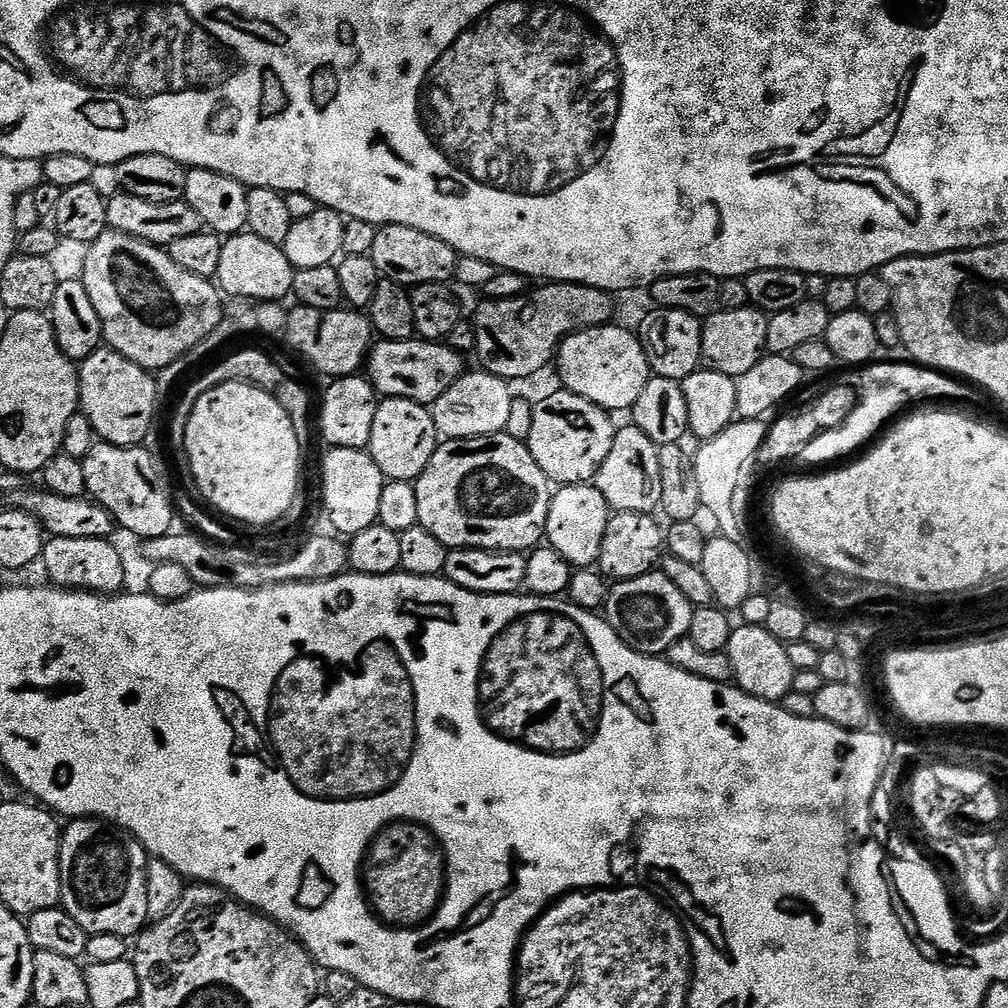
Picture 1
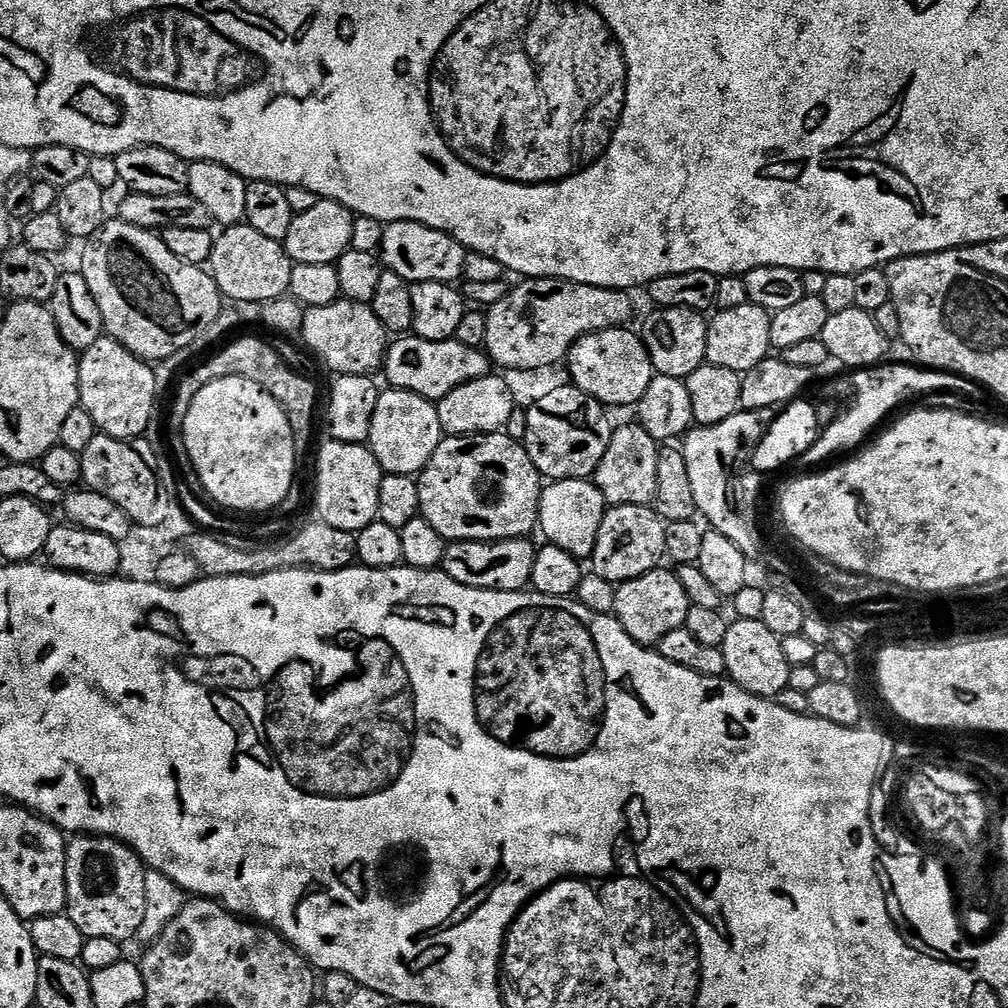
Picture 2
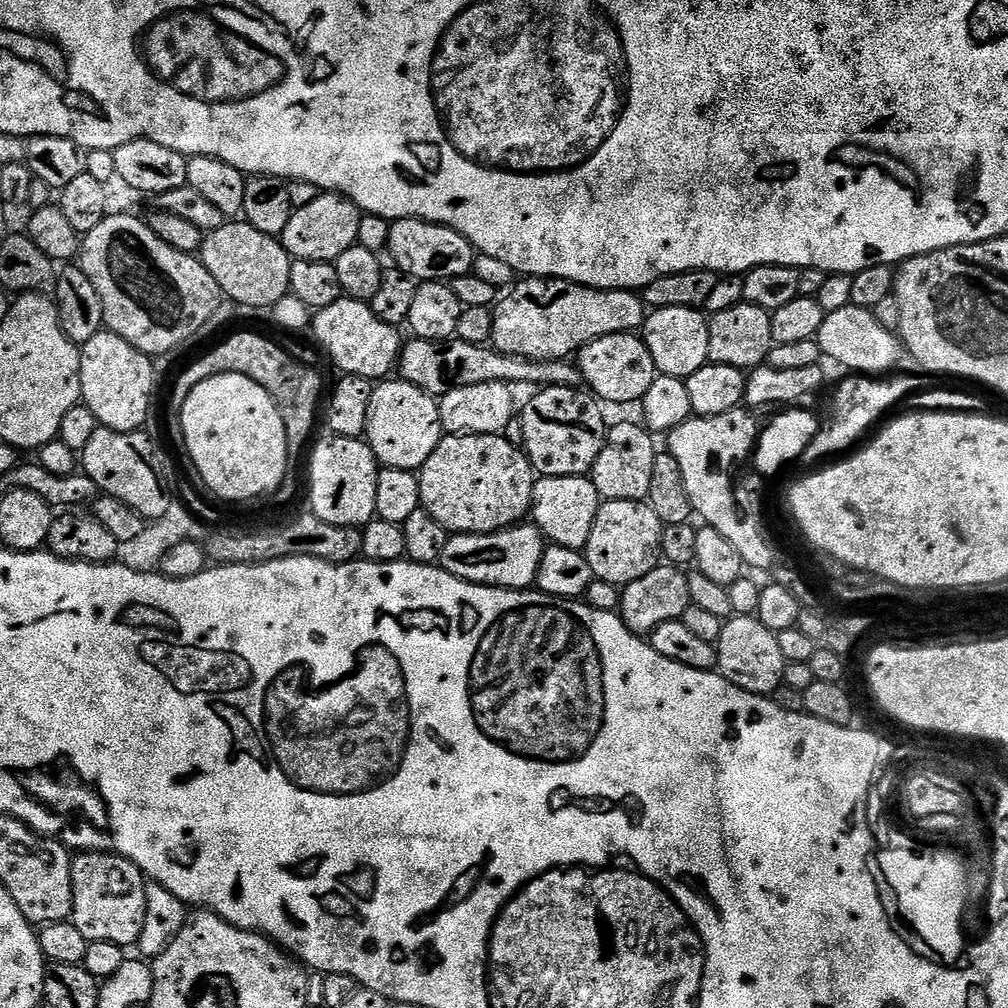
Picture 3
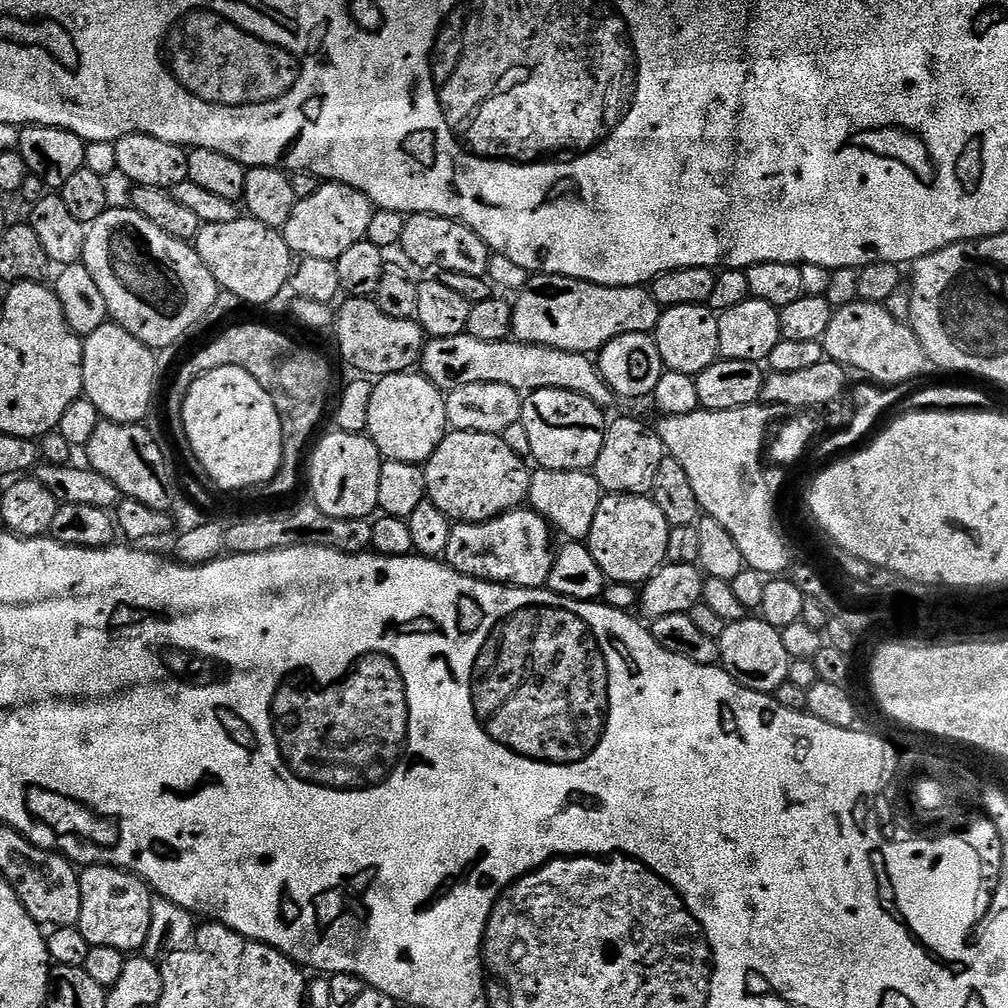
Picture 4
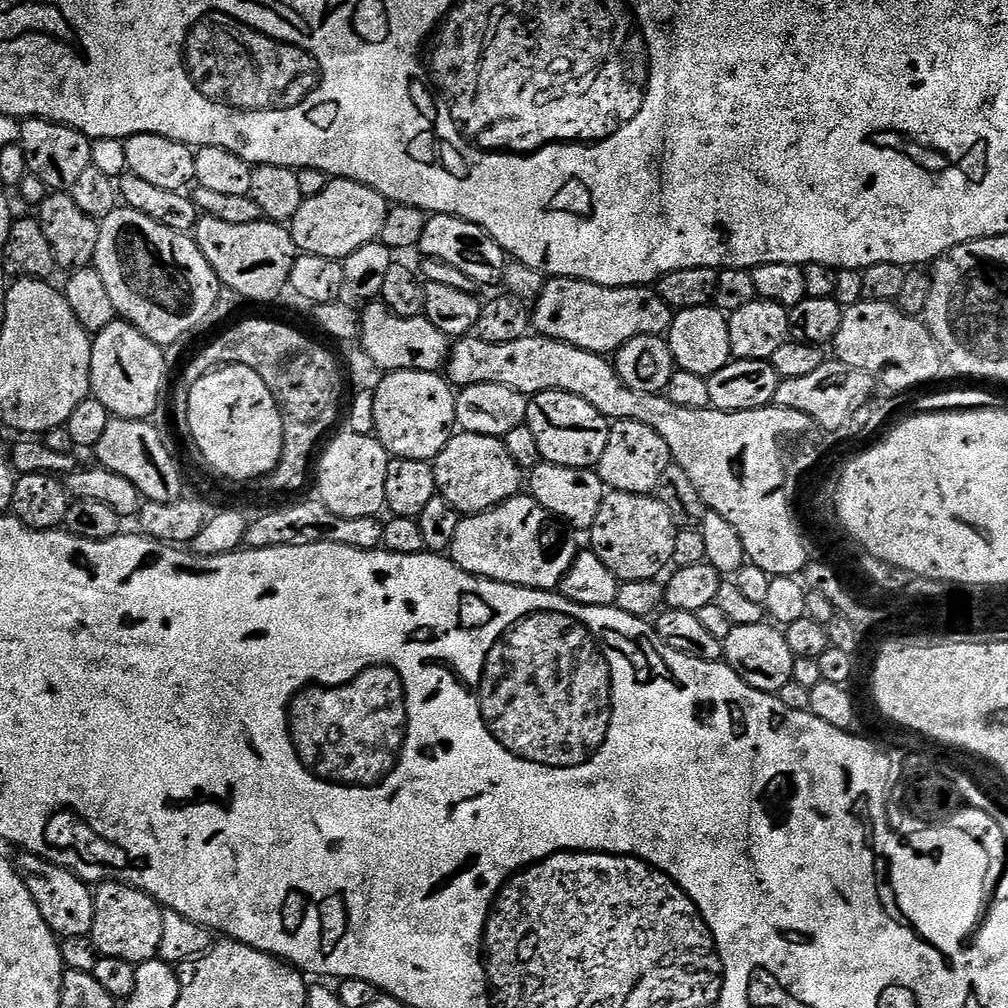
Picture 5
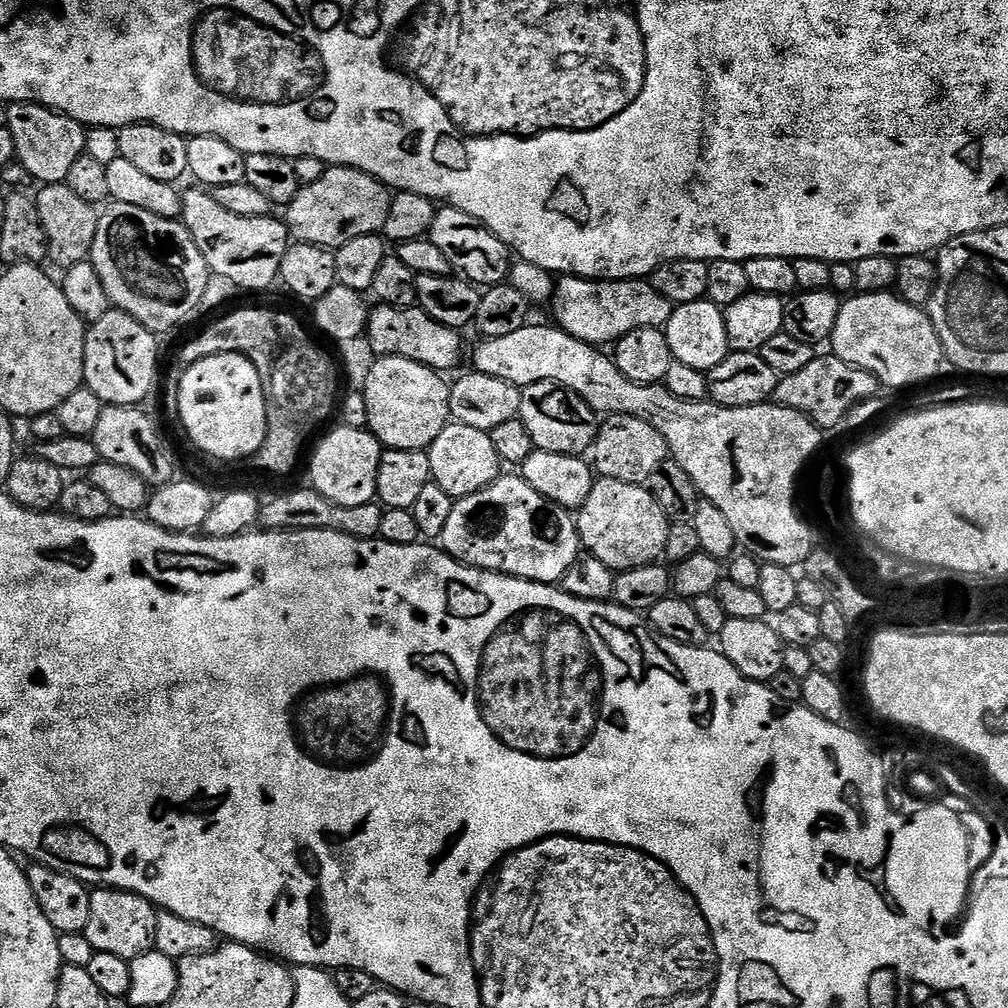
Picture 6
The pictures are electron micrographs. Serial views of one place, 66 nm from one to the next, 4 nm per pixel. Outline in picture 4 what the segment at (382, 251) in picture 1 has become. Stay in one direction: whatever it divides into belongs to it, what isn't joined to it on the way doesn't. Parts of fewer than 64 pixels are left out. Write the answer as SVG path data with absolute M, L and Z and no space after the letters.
M412 214L407 217L402 226L402 238L398 245L399 251L404 251L404 256L412 264L420 268L436 268L437 273L457 272L471 276L488 275L489 250L486 242L457 220L431 216L430 214Z

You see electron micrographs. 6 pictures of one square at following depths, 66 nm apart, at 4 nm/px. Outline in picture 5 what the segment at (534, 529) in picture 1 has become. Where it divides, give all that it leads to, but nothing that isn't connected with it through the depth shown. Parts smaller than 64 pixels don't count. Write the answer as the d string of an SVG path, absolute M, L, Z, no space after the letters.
M463 430L449 435L444 442L444 447L440 453L431 461L432 480L436 483L438 495L449 504L451 508L456 509L460 514L471 514L473 512L484 512L487 508L493 508L503 500L517 495L522 488L522 470L510 458L506 450L503 439L498 436L487 436L486 434L474 434Z

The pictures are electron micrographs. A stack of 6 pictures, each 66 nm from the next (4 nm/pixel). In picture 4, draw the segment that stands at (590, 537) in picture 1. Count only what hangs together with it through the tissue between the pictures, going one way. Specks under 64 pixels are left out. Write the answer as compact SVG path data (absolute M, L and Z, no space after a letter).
M537 467L528 478L527 503L532 511L548 521L557 533L572 542L587 541L594 514L598 512L602 489L591 471L546 470Z

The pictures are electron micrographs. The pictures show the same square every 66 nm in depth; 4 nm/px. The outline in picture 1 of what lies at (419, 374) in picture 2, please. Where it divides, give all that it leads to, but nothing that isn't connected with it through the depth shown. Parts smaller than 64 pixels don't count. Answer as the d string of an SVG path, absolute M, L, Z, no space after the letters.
M413 338L411 340L381 340L377 339L373 343L366 361L366 378L376 387L377 393L381 397L406 398L425 406L431 406L435 400L442 398L446 390L458 377L464 375L466 365L465 357L456 352L447 342L437 342L435 340L421 340Z

